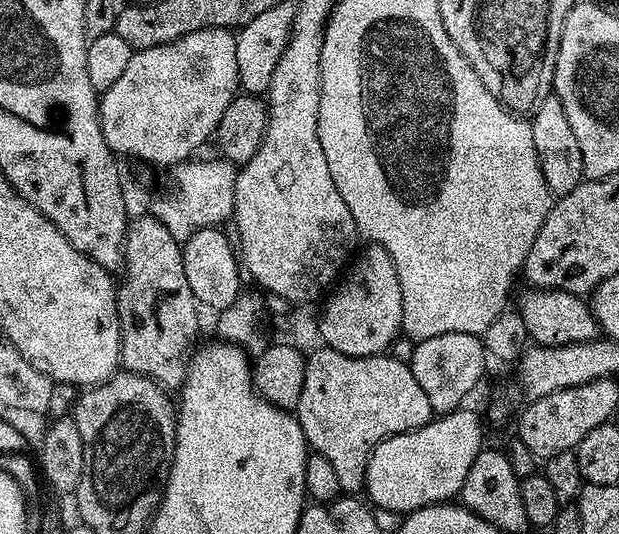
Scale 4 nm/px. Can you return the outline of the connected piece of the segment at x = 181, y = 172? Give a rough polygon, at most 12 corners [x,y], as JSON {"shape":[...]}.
{"shape":[[178,164],[150,214],[184,241],[235,214],[236,164]]}

